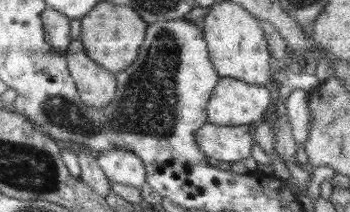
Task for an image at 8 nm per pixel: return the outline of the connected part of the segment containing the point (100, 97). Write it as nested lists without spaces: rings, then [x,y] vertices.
[[[74,19],[72,33],[76,33],[76,39],[70,43],[65,59],[84,104],[92,109],[104,110],[116,98],[116,74],[91,59],[81,40],[82,31],[81,19]]]

